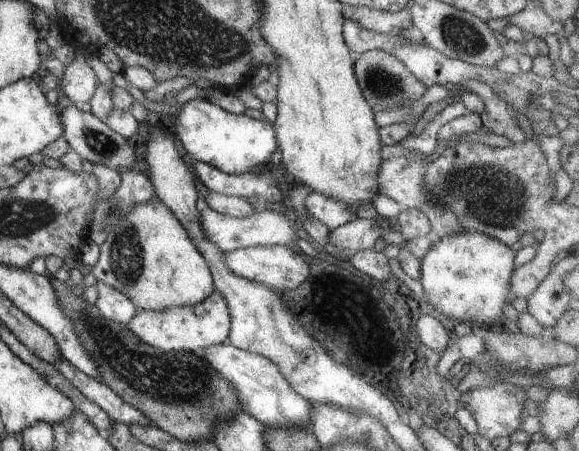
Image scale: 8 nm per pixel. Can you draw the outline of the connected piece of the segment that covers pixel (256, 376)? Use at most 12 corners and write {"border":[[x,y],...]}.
{"border":[[228,342],[198,354],[265,426],[312,425],[268,358]]}

